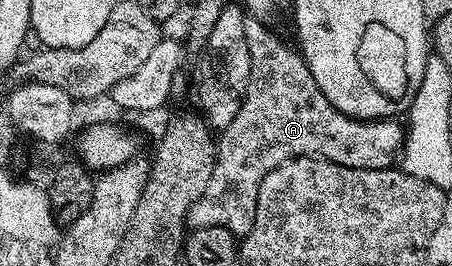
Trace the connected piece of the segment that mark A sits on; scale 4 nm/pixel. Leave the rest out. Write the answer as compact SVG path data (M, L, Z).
M254 16L247 17L244 24L248 56L252 56L248 88L242 97L240 112L232 116L232 124L228 124L228 128L221 131L217 139L212 180L208 180L208 188L204 188L200 200L192 204L188 219L191 227L223 226L235 236L245 236L256 220L256 200L260 184L264 176L268 176L268 172L272 172L280 164L293 158L311 157L326 158L348 168L384 170L395 165L406 140L406 131L401 121L349 118L344 112L328 104L328 96L324 96L324 92L316 88L316 80L312 80L312 72L308 72L308 64L301 53L291 43L290 47L276 31L269 30L266 25L265 21Z

